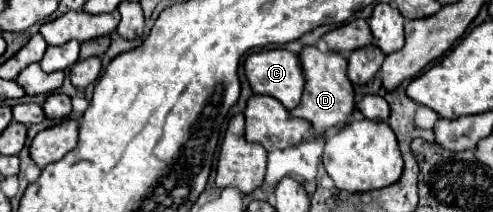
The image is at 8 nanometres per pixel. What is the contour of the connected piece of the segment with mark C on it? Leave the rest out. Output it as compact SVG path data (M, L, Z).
M264 49L258 53L250 53L244 61L244 73L254 95L272 95L286 109L294 109L300 103L304 89L304 75L300 71L300 61L296 53L288 49Z

